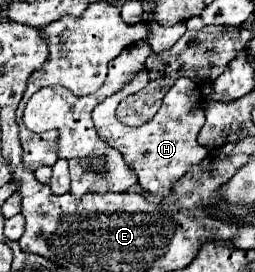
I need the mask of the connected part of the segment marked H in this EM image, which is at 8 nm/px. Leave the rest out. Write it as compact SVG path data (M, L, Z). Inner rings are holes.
M139 70L133 80L123 86L121 90L105 98L95 110L93 110L93 122L97 134L113 148L117 148L125 162L137 170L139 184L143 190L147 190L153 196L165 198L173 184L197 162L201 162L209 152L205 146L199 146L197 134L205 124L205 100L201 98L201 88L189 78L177 78L177 82L169 88L169 92L163 98L163 104L159 112L143 126L139 128L127 128L115 118L117 104L127 96L138 92L149 82L149 72Z

